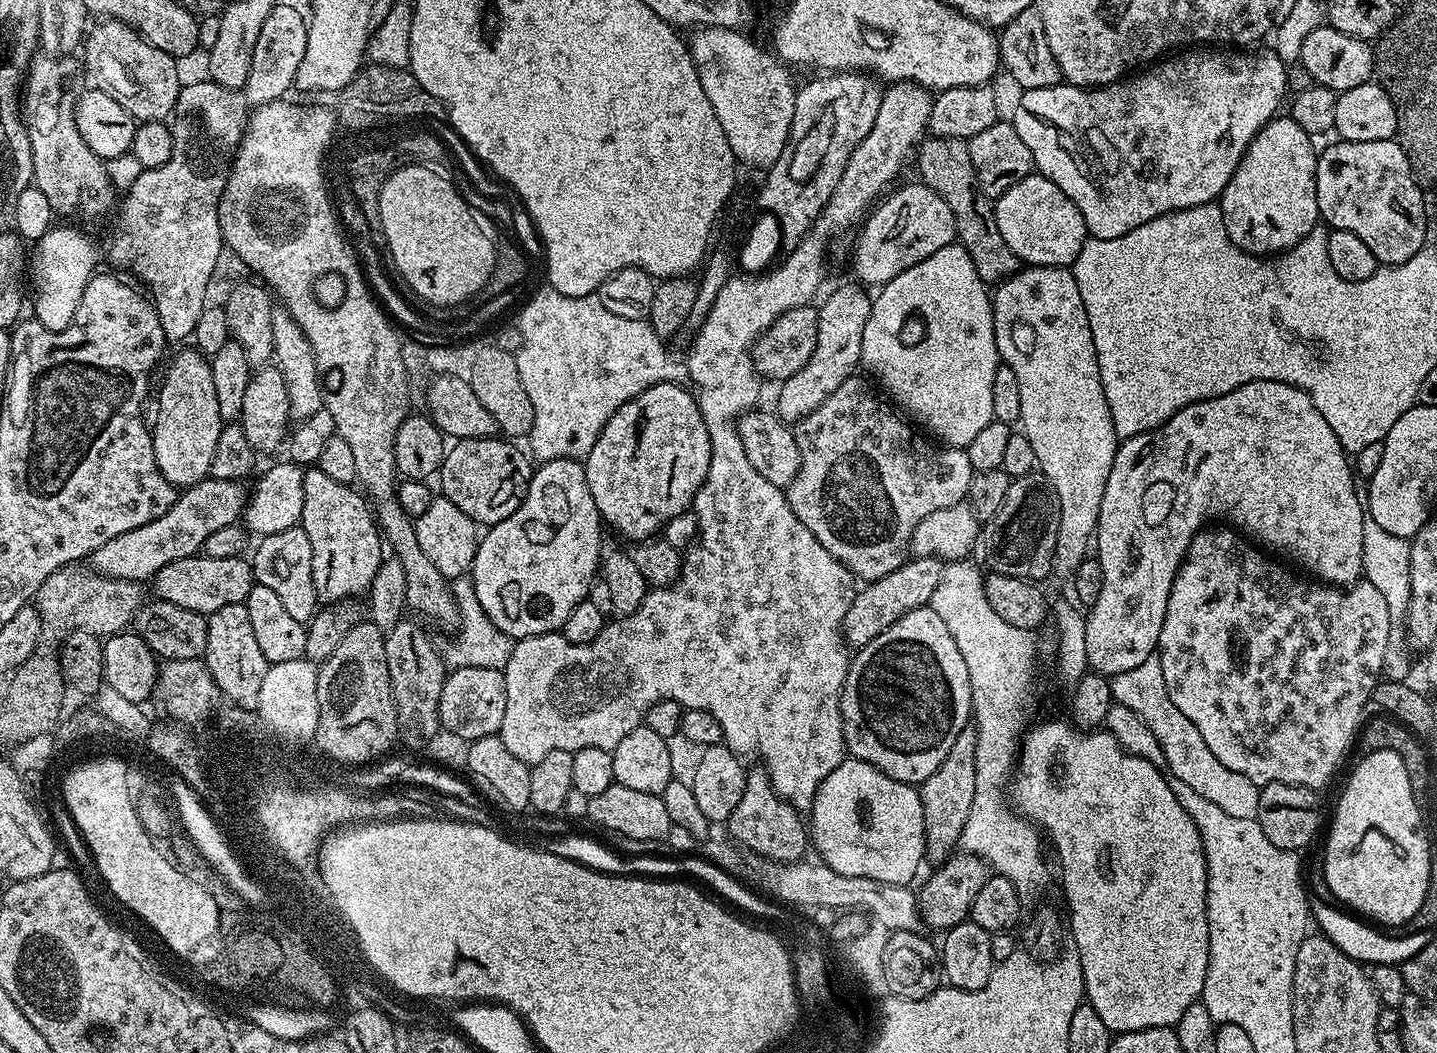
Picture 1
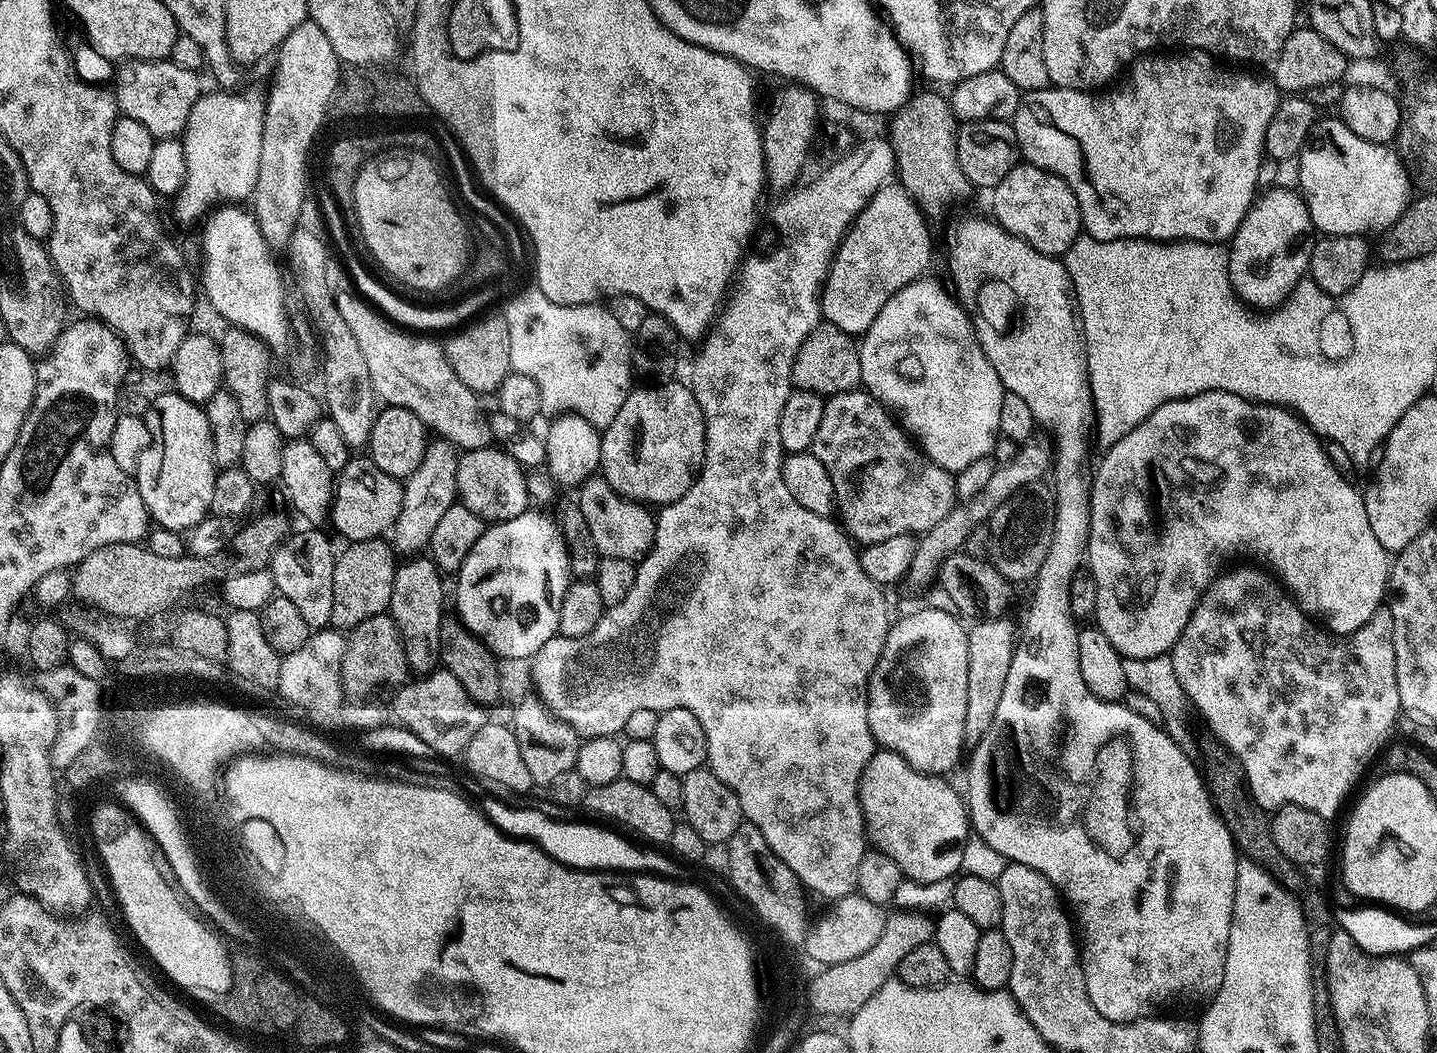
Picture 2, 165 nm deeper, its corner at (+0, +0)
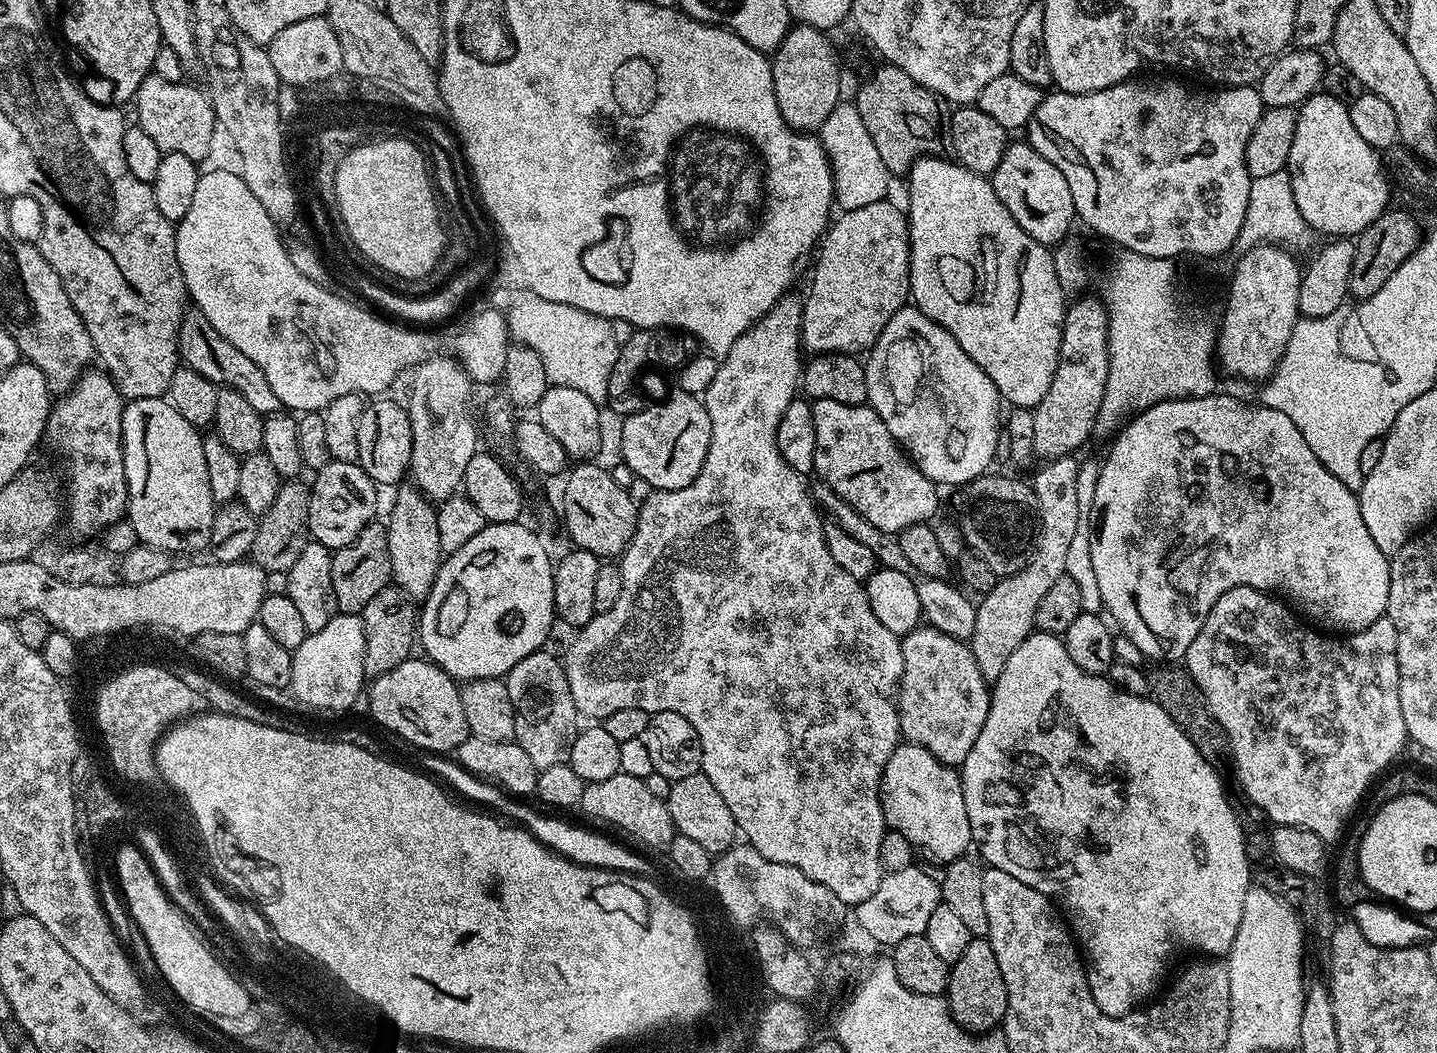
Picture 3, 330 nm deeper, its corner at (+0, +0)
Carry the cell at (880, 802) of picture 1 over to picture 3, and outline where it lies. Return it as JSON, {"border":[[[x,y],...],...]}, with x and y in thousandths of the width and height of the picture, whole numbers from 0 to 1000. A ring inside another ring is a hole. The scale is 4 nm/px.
{"border":[[[624,707],[612,744],[612,761],[615,782],[629,798],[641,802],[651,817],[662,819],[669,816],[676,802],[675,777],[672,773],[672,758],[669,758],[667,732],[656,726],[647,712],[638,707]]]}

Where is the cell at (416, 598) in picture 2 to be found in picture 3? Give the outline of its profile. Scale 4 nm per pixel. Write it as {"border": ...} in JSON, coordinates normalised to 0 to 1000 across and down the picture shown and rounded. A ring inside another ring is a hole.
{"border":[[[287,458],[279,459],[275,467],[276,476],[273,479],[273,487],[269,493],[273,551],[275,557],[279,558],[287,571],[292,572],[299,564],[308,535],[305,519],[304,480]]]}

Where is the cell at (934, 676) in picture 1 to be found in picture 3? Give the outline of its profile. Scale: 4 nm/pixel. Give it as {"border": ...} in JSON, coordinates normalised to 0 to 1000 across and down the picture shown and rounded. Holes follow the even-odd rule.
{"border":[[[639,594],[626,609],[628,640],[624,662],[626,675],[626,697],[631,706],[638,707],[656,726],[667,727],[675,716],[683,689],[686,689],[688,647],[683,644],[681,629],[672,609],[648,594]]]}

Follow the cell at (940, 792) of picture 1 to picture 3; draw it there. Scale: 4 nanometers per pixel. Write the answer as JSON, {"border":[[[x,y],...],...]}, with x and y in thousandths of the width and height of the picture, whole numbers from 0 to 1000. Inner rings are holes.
{"border":[[[744,432],[724,440],[721,453],[717,453],[717,459],[722,473],[724,489],[721,519],[711,541],[695,548],[692,560],[684,563],[678,575],[679,586],[675,614],[678,629],[681,629],[681,636],[683,636],[683,644],[688,648],[693,647],[703,621],[706,621],[713,607],[718,603],[721,596],[720,583],[722,583],[725,567],[731,561],[733,553],[736,553],[736,549],[744,542],[743,527],[746,524],[746,516],[752,501],[752,444],[747,437]]]}

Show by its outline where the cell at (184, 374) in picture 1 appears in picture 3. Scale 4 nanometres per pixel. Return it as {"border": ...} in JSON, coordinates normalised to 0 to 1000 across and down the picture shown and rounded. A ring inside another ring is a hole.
{"border":[[[99,378],[87,383],[84,417],[86,423],[86,445],[89,462],[88,493],[93,500],[95,514],[98,518],[120,526],[144,521],[148,506],[149,476],[146,469],[146,454],[143,454],[143,431],[140,407],[129,401],[129,397],[124,393],[119,380]]]}

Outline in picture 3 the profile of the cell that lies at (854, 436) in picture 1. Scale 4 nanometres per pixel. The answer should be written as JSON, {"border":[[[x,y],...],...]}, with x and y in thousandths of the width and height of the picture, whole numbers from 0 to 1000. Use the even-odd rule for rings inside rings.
{"border":[[[578,378],[565,380],[566,393],[566,448],[605,500],[626,507],[637,498],[646,497],[654,479],[652,461],[632,436],[617,408],[617,401],[603,383],[589,384]]]}

